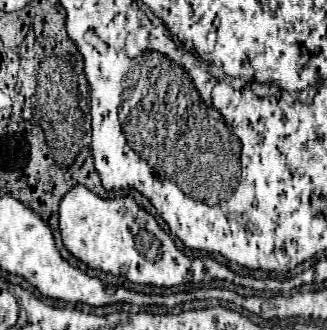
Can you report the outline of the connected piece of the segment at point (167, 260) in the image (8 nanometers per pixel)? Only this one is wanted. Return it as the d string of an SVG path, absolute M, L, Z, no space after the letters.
M74 186L60 202L58 210L60 218L60 236L66 250L82 260L86 266L94 270L104 270L114 276L126 276L136 284L152 284L160 288L170 288L186 282L210 282L210 280L226 280L240 284L244 288L254 290L274 290L274 292L290 292L298 286L300 278L290 280L256 280L252 276L236 276L230 268L220 264L214 258L198 258L196 262L188 258L182 250L176 248L174 240L168 232L164 232L158 222L142 210L130 196L104 200L84 186Z

